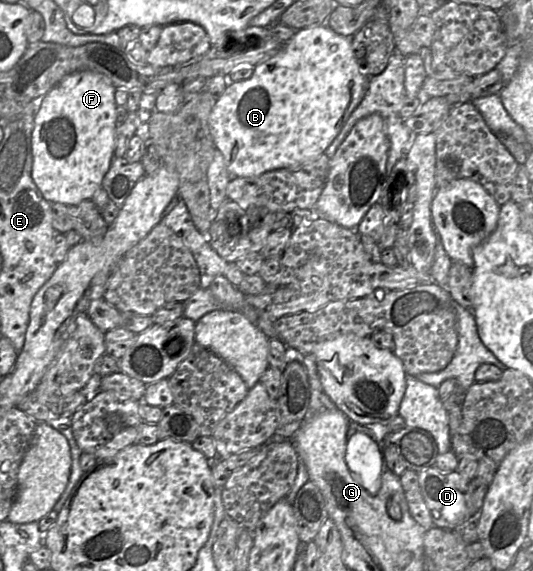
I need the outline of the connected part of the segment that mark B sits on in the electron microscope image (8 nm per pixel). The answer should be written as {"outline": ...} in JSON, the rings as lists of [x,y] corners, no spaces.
{"outline":[[[326,24],[296,31],[281,49],[255,66],[249,79],[233,82],[227,87],[211,111],[210,132],[232,177],[253,177],[315,161],[340,133],[367,91],[370,77],[359,71],[351,37],[337,34]]]}

